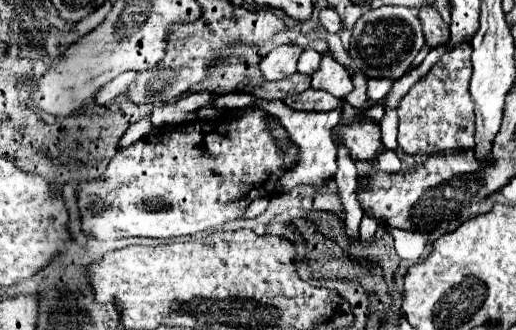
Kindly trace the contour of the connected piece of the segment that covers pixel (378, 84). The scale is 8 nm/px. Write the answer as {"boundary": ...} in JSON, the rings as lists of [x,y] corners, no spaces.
{"boundary":[[[368,79],[368,97],[372,101],[380,101],[392,87],[390,79]]]}

